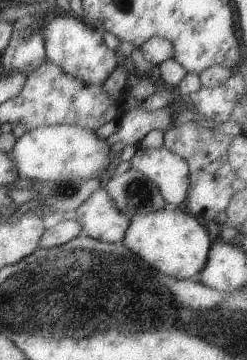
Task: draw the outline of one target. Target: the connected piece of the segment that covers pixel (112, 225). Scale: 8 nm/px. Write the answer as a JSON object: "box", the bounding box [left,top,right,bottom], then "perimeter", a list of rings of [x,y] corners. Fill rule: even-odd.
{"box":[76,184,130,243],"perimeter":[[[104,184],[76,209],[76,213],[84,235],[108,243],[124,241],[130,220],[116,207]]]}

